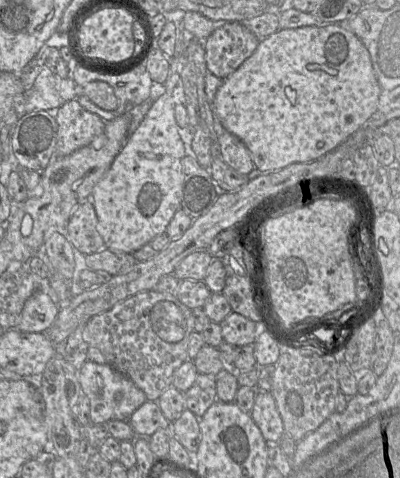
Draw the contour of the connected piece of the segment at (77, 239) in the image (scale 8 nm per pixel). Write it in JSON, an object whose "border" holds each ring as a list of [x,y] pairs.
{"border":[[[91,199],[80,203],[72,212],[66,226],[66,238],[76,251],[84,255],[106,248],[98,231],[98,219]]]}

